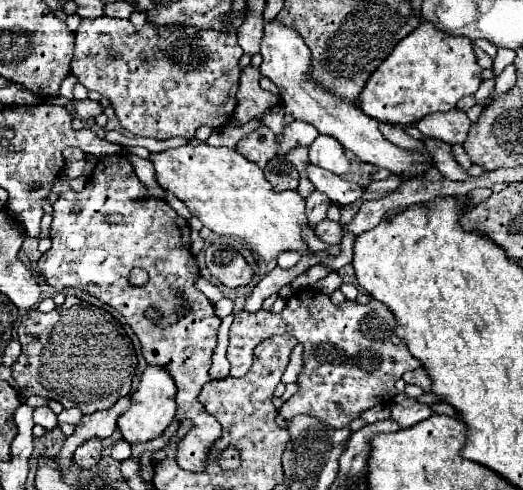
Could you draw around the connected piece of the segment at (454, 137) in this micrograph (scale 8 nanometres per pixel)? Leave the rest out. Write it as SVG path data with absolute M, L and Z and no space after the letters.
M450 110L450 112L438 112L438 114L428 114L426 118L422 118L416 128L430 136L430 138L438 138L442 142L448 144L462 144L468 136L470 130L470 120L466 116L466 110Z

